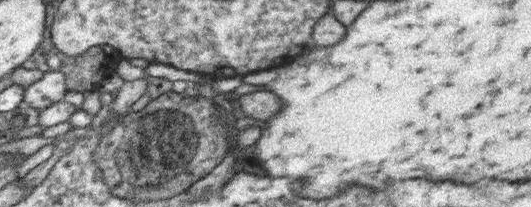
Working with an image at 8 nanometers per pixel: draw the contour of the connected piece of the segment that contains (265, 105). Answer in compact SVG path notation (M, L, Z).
M267 89L247 93L240 96L238 101L245 115L255 117L257 121L267 121L275 117L283 107L281 97L277 97Z

